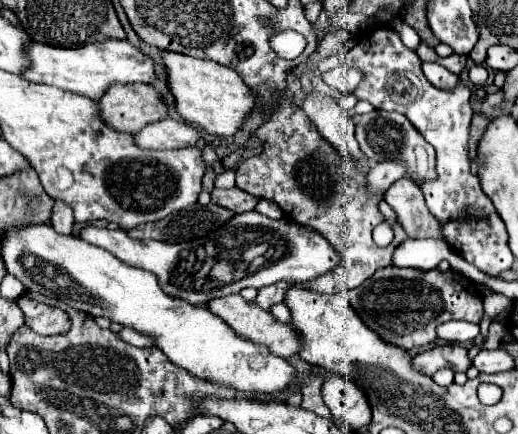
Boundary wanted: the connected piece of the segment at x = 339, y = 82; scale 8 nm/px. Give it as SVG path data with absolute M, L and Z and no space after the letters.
M338 66L338 68L332 68L332 70L324 72L322 80L330 88L346 94L346 92L354 92L358 82L362 80L362 74L358 70L354 70L354 68L350 68L350 66Z

